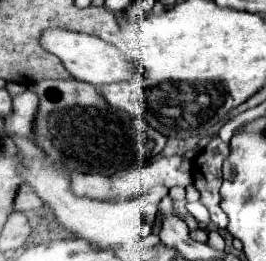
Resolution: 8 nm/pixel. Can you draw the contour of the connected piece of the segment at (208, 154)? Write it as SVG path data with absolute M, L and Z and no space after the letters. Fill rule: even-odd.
M212 139L206 149L194 157L194 187L202 195L202 203L210 214L210 224L216 229L225 229L228 224L226 214L220 208L222 195L222 163L230 155L230 143Z

